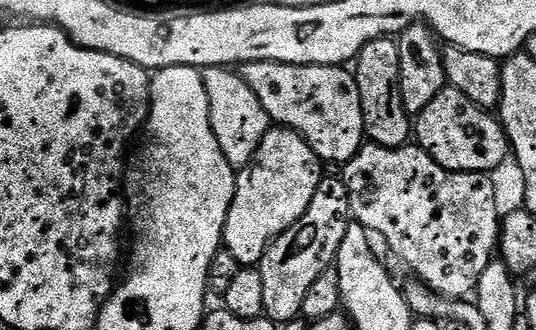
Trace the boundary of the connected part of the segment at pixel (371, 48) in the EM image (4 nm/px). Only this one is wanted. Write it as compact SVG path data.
M386 38L367 42L356 58L355 75L359 86L359 102L363 102L366 141L384 148L402 148L410 143L411 114L403 106L397 40Z

